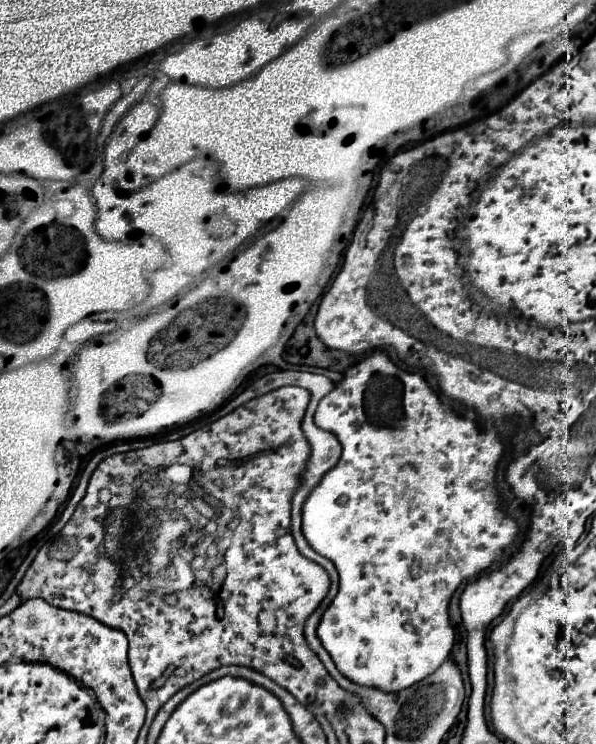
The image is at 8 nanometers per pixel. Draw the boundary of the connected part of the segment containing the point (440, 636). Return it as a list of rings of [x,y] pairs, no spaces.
[[[373,351],[371,355],[363,357],[359,363],[347,367],[343,373],[343,379],[335,383],[333,391],[325,395],[319,401],[319,407],[315,411],[315,425],[337,435],[341,443],[341,459],[339,463],[327,471],[321,481],[311,489],[309,497],[303,503],[303,535],[309,541],[309,545],[323,557],[331,559],[339,571],[339,593],[335,595],[333,603],[327,607],[327,611],[321,617],[321,623],[317,627],[317,637],[323,643],[323,647],[333,657],[337,669],[351,679],[357,685],[363,687],[377,687],[387,693],[403,691],[411,687],[413,683],[419,683],[421,679],[429,677],[433,671],[441,667],[441,663],[449,657],[455,633],[449,623],[449,599],[455,593],[455,589],[467,581],[473,575],[479,575],[481,571],[495,565],[505,549],[515,543],[519,535],[519,523],[516,515],[501,509],[501,495],[495,483],[497,477],[497,465],[504,457],[504,438],[502,431],[495,430],[495,427],[484,428],[473,419],[465,419],[457,415],[451,405],[447,405],[425,381],[421,373],[411,373],[401,369],[393,357],[393,351]]]

